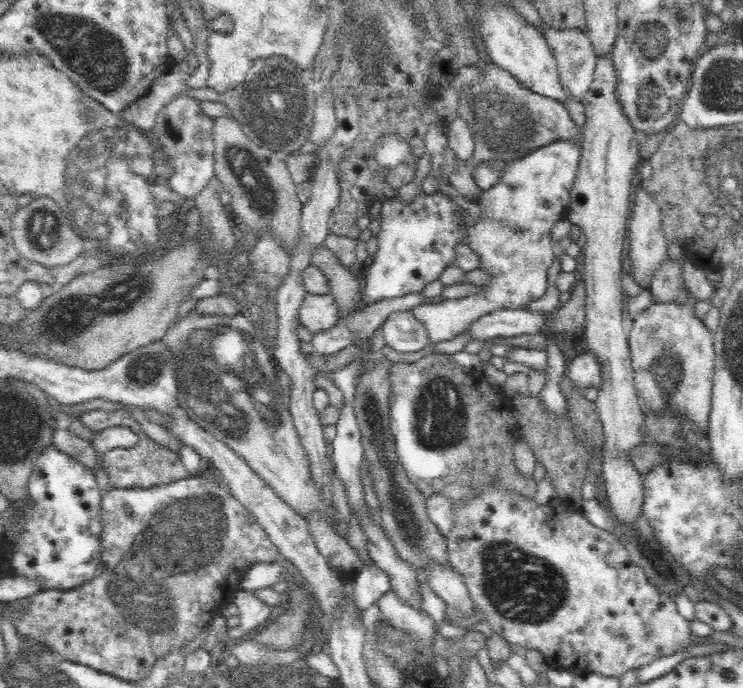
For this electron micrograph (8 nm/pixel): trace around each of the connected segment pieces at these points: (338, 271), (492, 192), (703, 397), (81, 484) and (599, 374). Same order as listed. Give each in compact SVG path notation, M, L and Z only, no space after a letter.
M315 246L311 251L309 264L319 268L328 284L328 293L338 307L339 320L346 317L348 312L354 312L364 297L363 288L358 282L359 277L352 274L344 263L328 247Z
M567 138L538 148L534 153L507 166L498 184L482 192L477 204L482 205L484 220L476 222L470 228L466 235L466 244L480 257L478 268L490 276L490 283L481 286L480 293L474 296L452 301L431 301L419 304L411 310L427 330L431 343L452 340L457 334L465 332L472 322L500 307L526 308L528 303L536 302L546 294L547 272L555 257L551 230L556 222L567 215L571 202L570 192L573 191L581 160L581 144L582 138Z
M653 302L644 311L636 314L628 340L636 387L646 408L681 409L687 417L692 417L707 429L711 411L715 348L713 333L706 328L703 319L698 318L696 313L695 306L676 302Z
M49 449L43 452L34 463L29 480L29 491L29 498L34 501L32 508L26 510L26 518L12 522L20 540L16 544L10 542L5 545L6 548L10 548L11 564L15 574L38 579L42 589L68 590L92 580L103 549L102 527L99 523L101 492L93 470L60 450Z
M586 349L568 362L567 378L578 388L593 386L600 391L604 387L604 365L597 353Z

